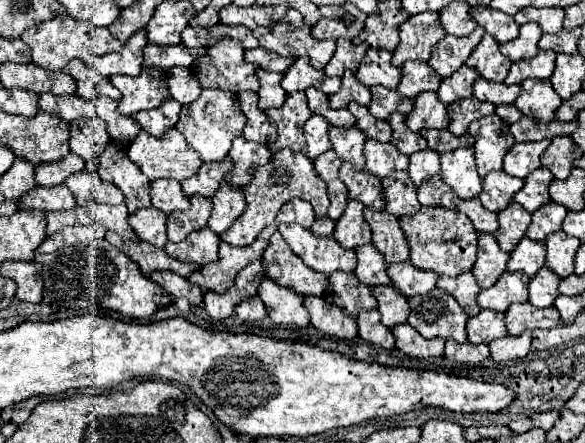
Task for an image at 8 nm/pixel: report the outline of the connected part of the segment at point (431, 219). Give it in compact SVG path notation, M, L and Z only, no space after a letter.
M424 206L420 208L418 214L400 218L400 226L410 246L410 262L418 270L430 270L436 272L438 276L458 276L472 268L476 260L478 232L474 230L466 214L448 208Z

